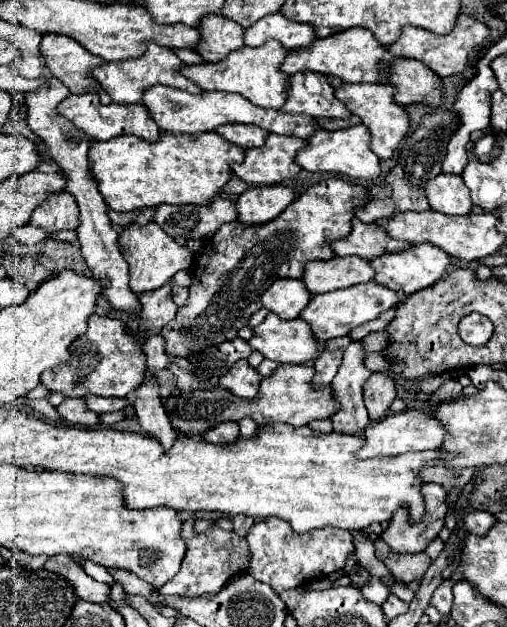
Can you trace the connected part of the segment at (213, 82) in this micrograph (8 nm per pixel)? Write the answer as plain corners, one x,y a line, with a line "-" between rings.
268,41
262,47
244,47
232,55
228,55
220,63
200,63
200,65
186,65
184,75
192,79
204,91
230,91
240,93
248,101
264,109
280,109
288,99
288,81
290,75
280,71
280,65
288,57
288,49
278,41

